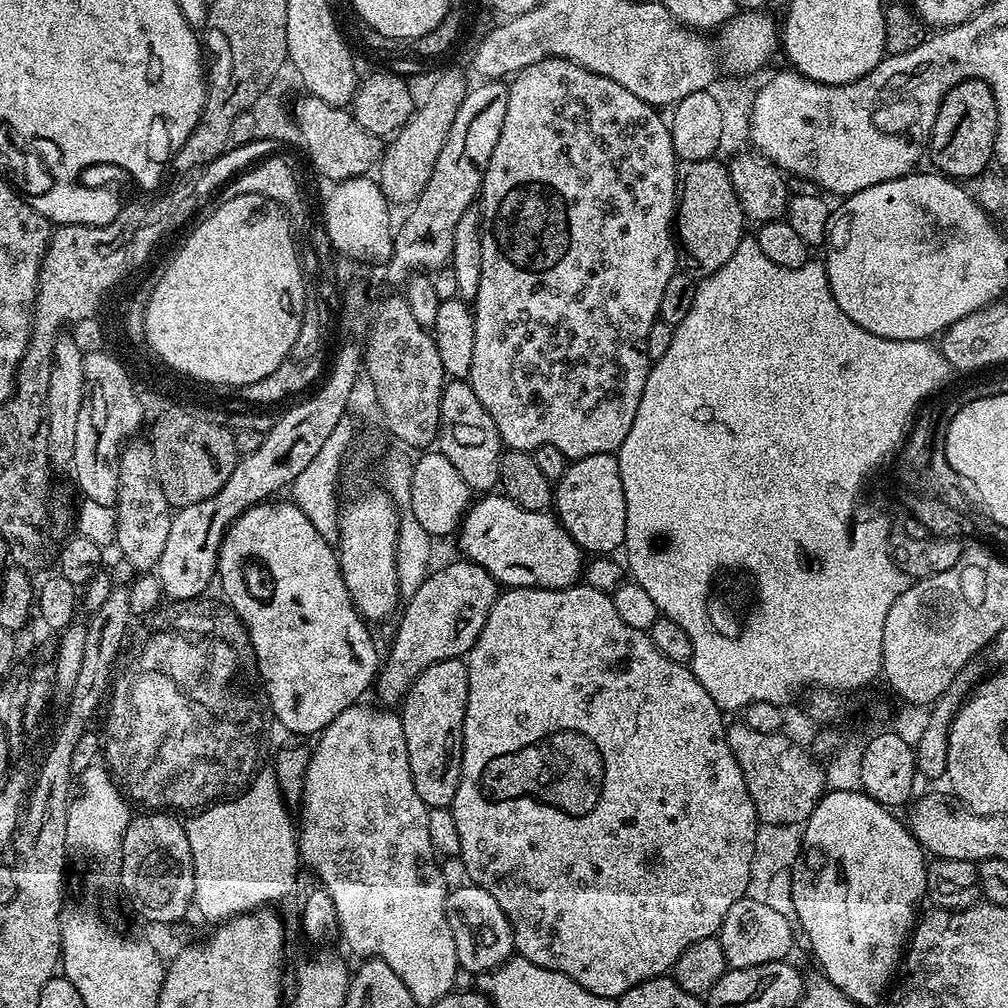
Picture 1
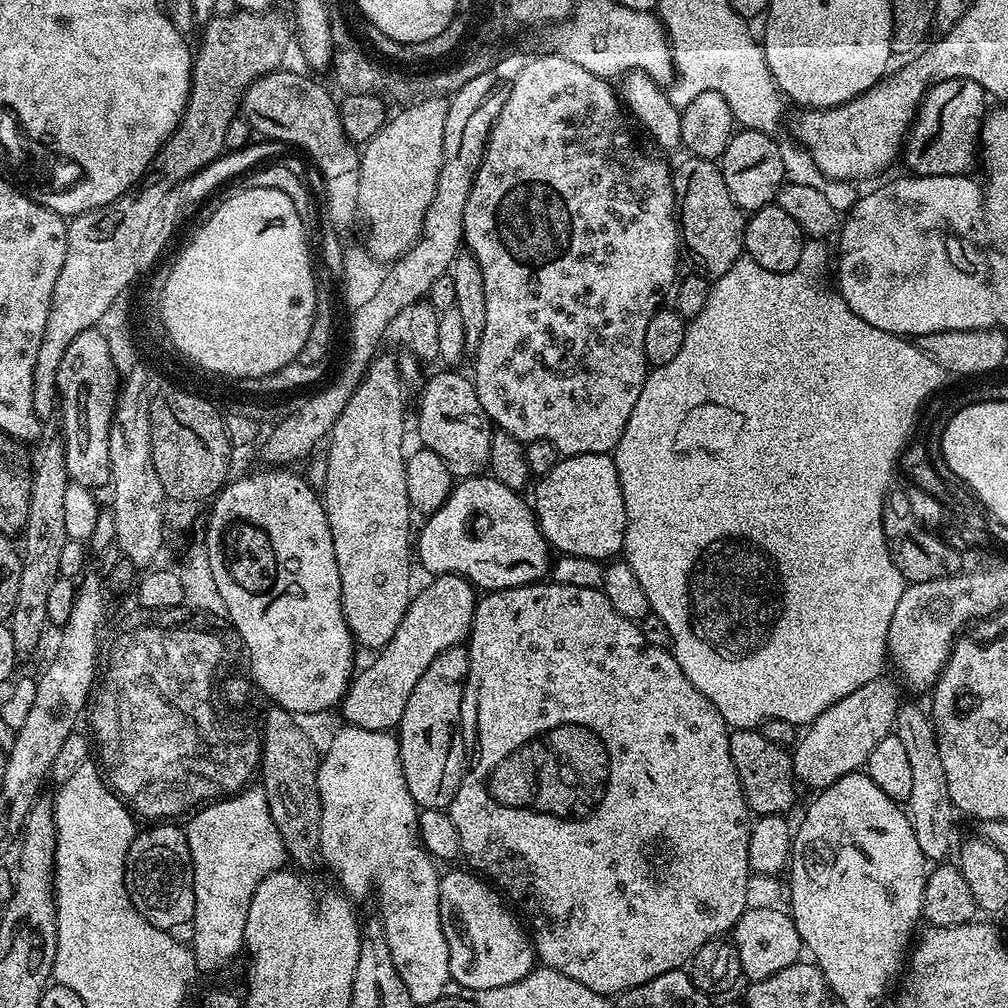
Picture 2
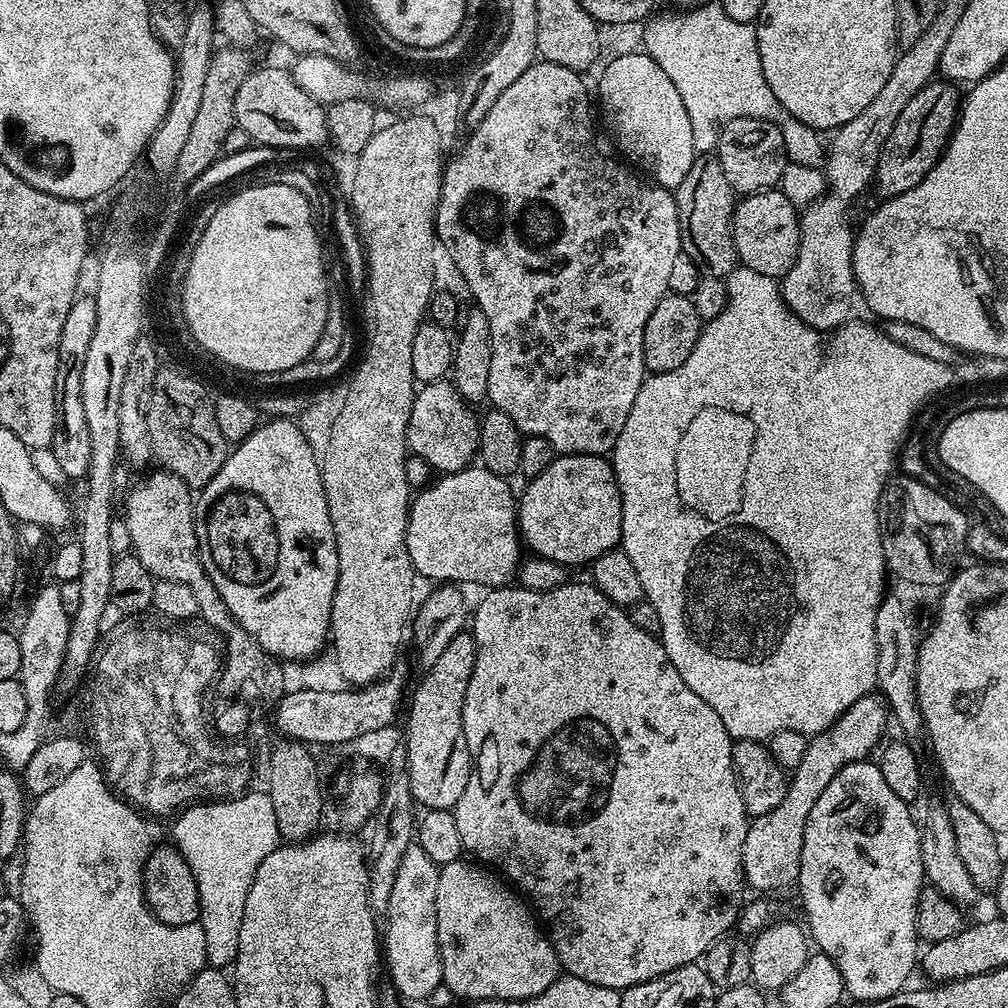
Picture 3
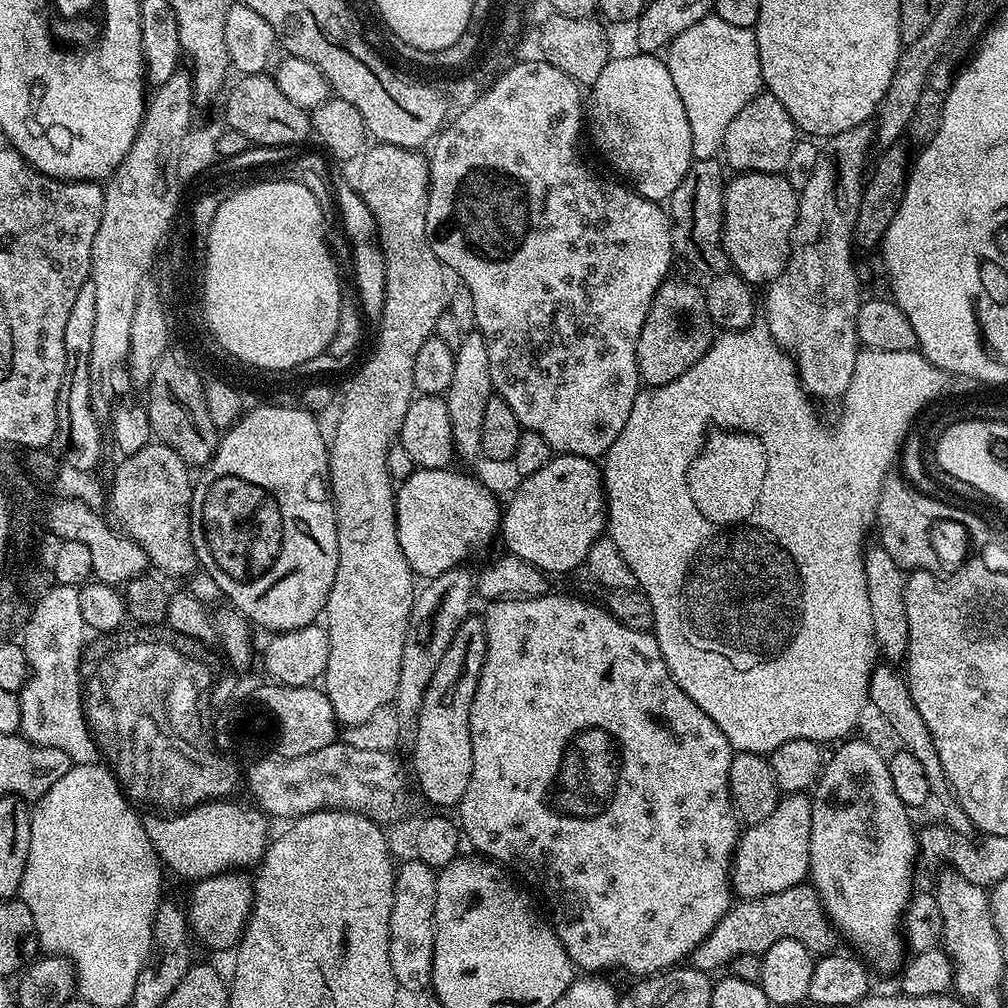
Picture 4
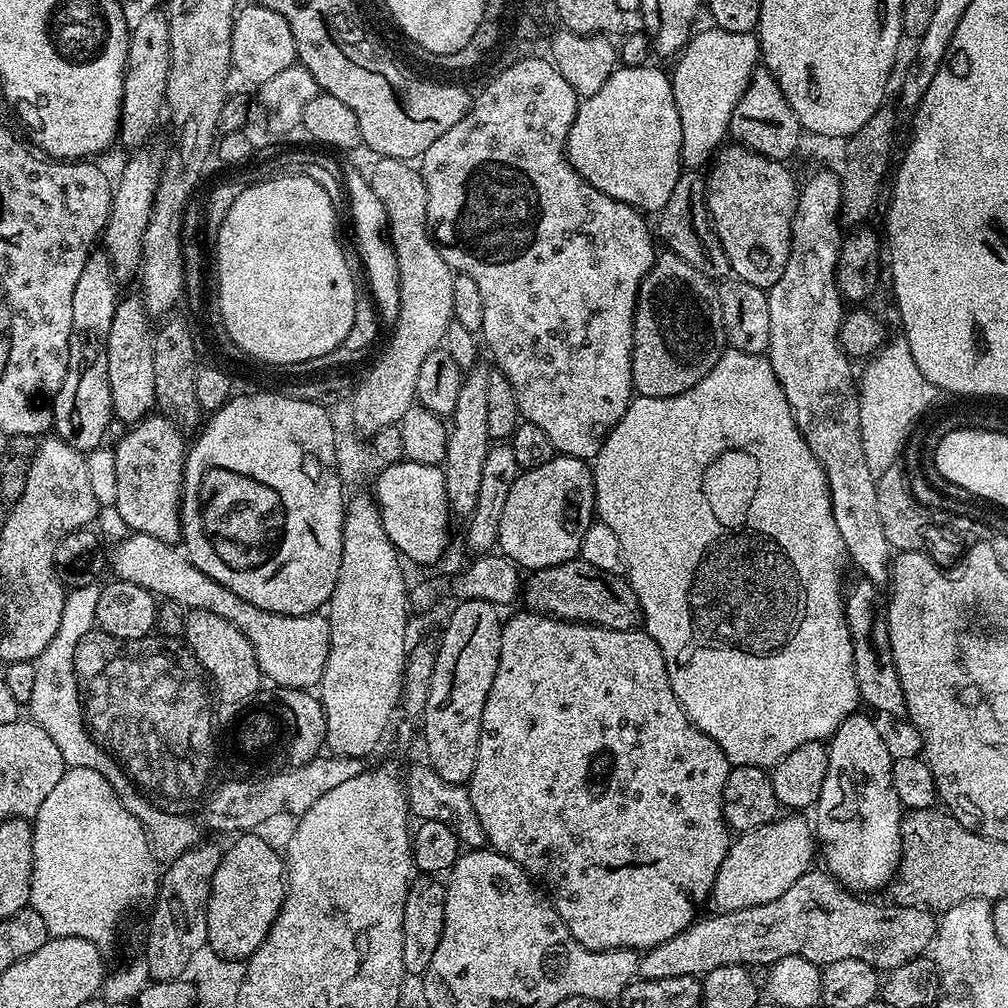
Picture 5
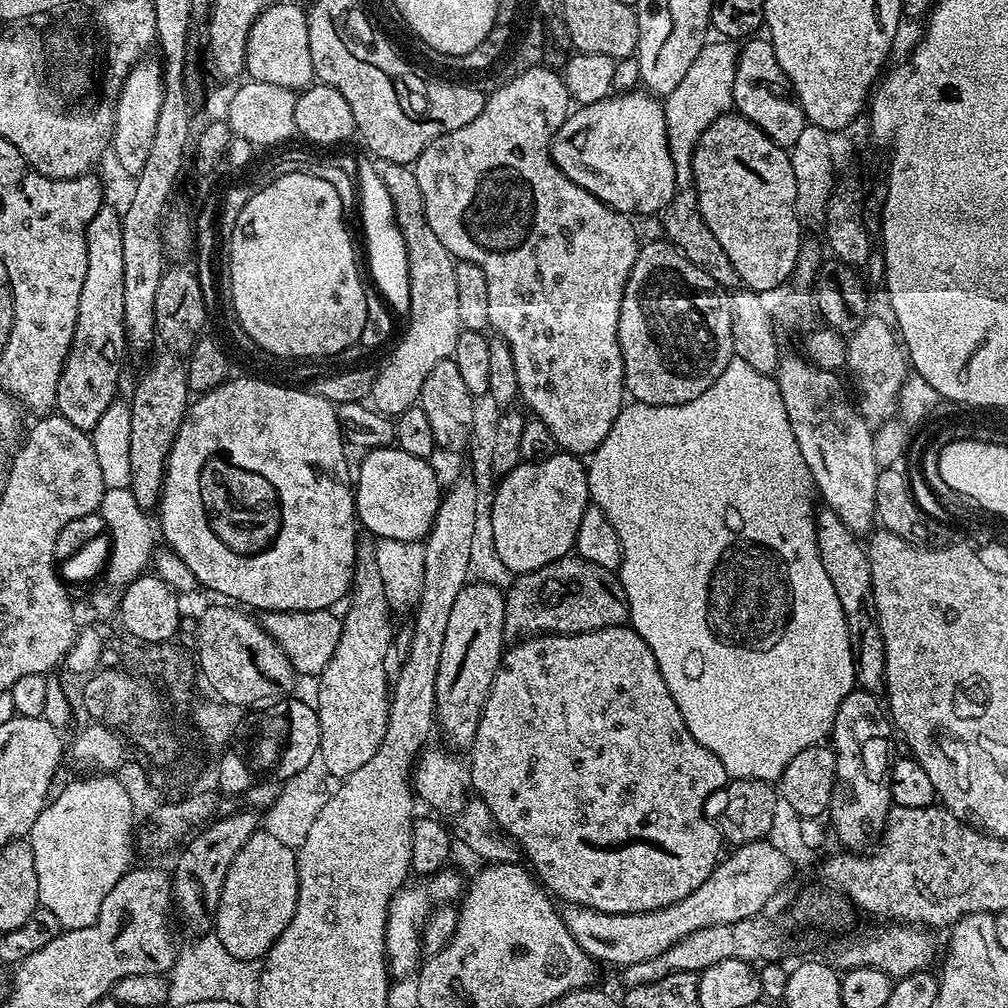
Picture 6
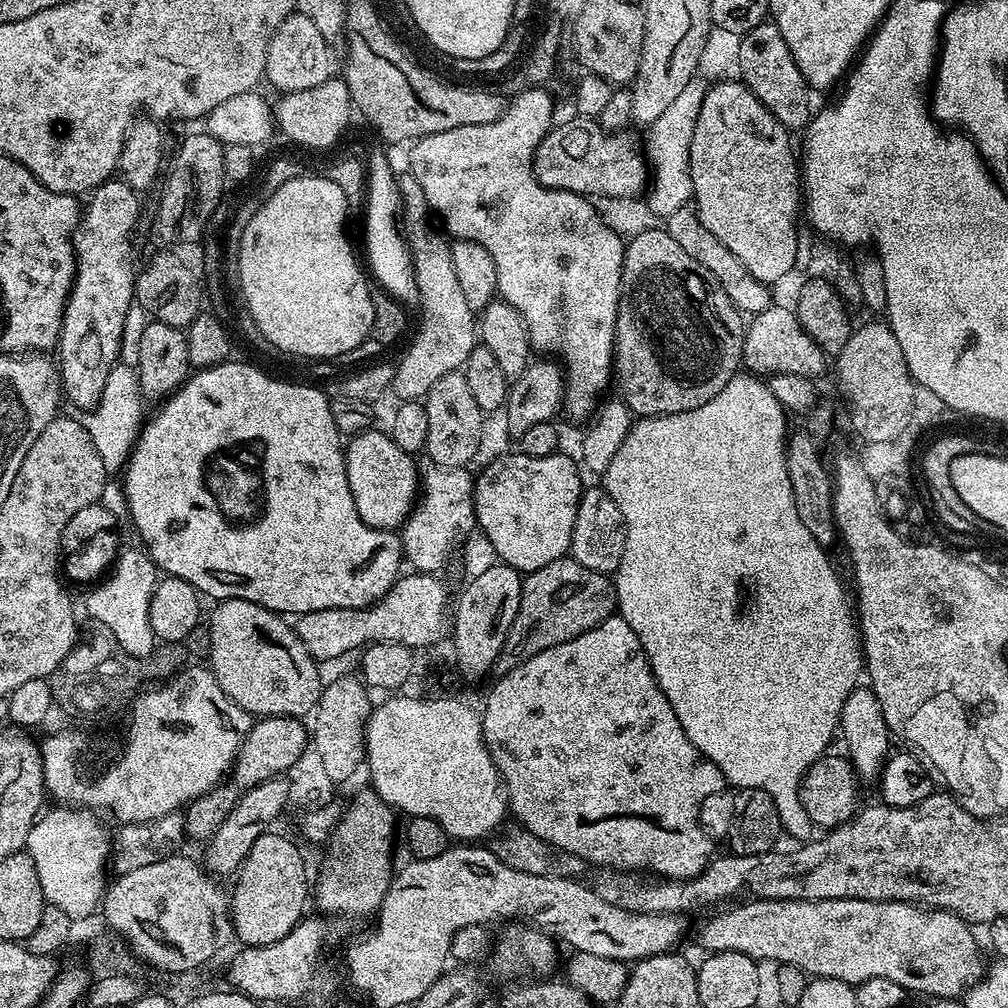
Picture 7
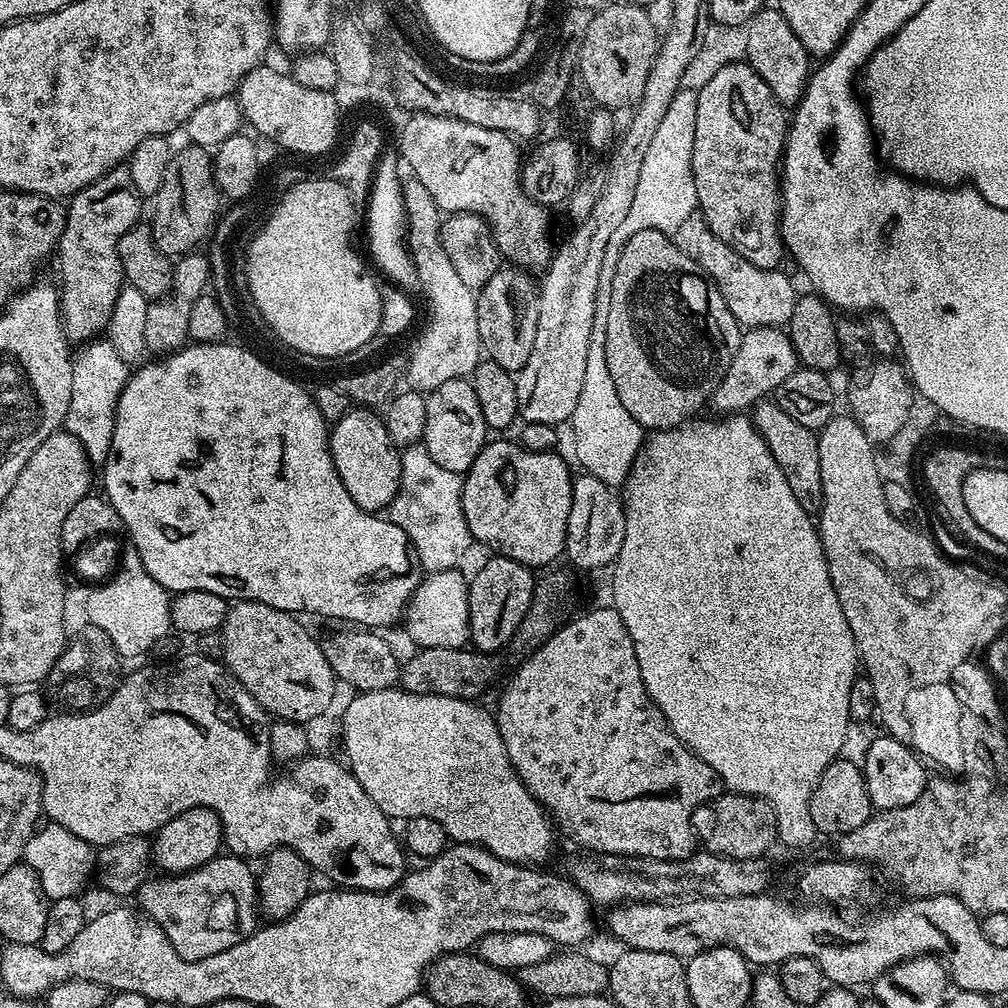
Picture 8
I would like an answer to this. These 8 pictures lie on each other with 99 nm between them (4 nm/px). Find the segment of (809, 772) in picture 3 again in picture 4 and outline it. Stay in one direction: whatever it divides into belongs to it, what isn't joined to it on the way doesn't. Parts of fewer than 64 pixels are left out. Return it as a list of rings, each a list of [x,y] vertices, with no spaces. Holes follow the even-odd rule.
[[[789,792],[781,795],[780,801],[770,810],[762,822],[747,825],[741,831],[736,842],[736,850],[732,853],[732,890],[740,900],[762,898],[766,894],[779,894],[782,890],[790,890],[790,886],[798,886],[809,879],[810,866],[810,822],[812,821],[812,798],[803,792]]]

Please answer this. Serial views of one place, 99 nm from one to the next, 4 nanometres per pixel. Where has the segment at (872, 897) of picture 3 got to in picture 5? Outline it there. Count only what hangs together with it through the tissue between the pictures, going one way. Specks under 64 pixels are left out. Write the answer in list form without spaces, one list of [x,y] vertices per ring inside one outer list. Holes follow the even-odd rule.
[[[857,710],[845,718],[842,726],[827,741],[828,765],[826,782],[822,782],[822,794],[814,806],[814,835],[818,841],[818,852],[824,855],[823,867],[850,892],[872,894],[879,888],[887,889],[896,867],[900,864],[900,818],[902,805],[898,794],[894,794],[892,762],[894,752],[888,749],[878,729],[868,716]]]

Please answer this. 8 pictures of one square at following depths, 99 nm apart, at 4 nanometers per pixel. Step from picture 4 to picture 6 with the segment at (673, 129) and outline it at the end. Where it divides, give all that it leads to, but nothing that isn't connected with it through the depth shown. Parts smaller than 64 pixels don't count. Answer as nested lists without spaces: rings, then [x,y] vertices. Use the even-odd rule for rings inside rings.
[[[647,90],[613,94],[605,100],[581,104],[569,111],[552,139],[552,161],[558,170],[562,170],[562,174],[566,174],[566,178],[570,178],[570,182],[574,182],[574,186],[582,186],[582,190],[594,194],[594,198],[609,204],[615,212],[631,214],[633,217],[663,213],[664,207],[678,190],[674,158],[670,158],[664,106]]]

